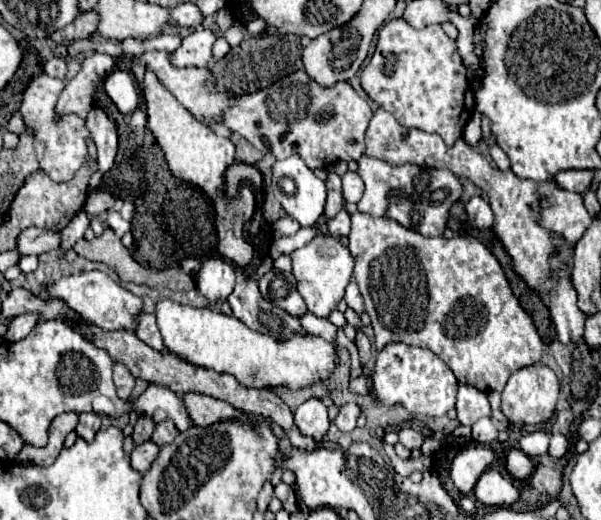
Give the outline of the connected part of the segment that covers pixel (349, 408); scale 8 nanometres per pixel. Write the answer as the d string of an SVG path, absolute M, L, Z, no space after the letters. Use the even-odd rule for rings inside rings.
M350 401L350 403L346 403L346 405L340 409L340 413L336 415L334 423L338 425L340 431L352 431L352 429L356 427L356 419L358 419L360 413L362 413L360 407L358 407L354 401Z

